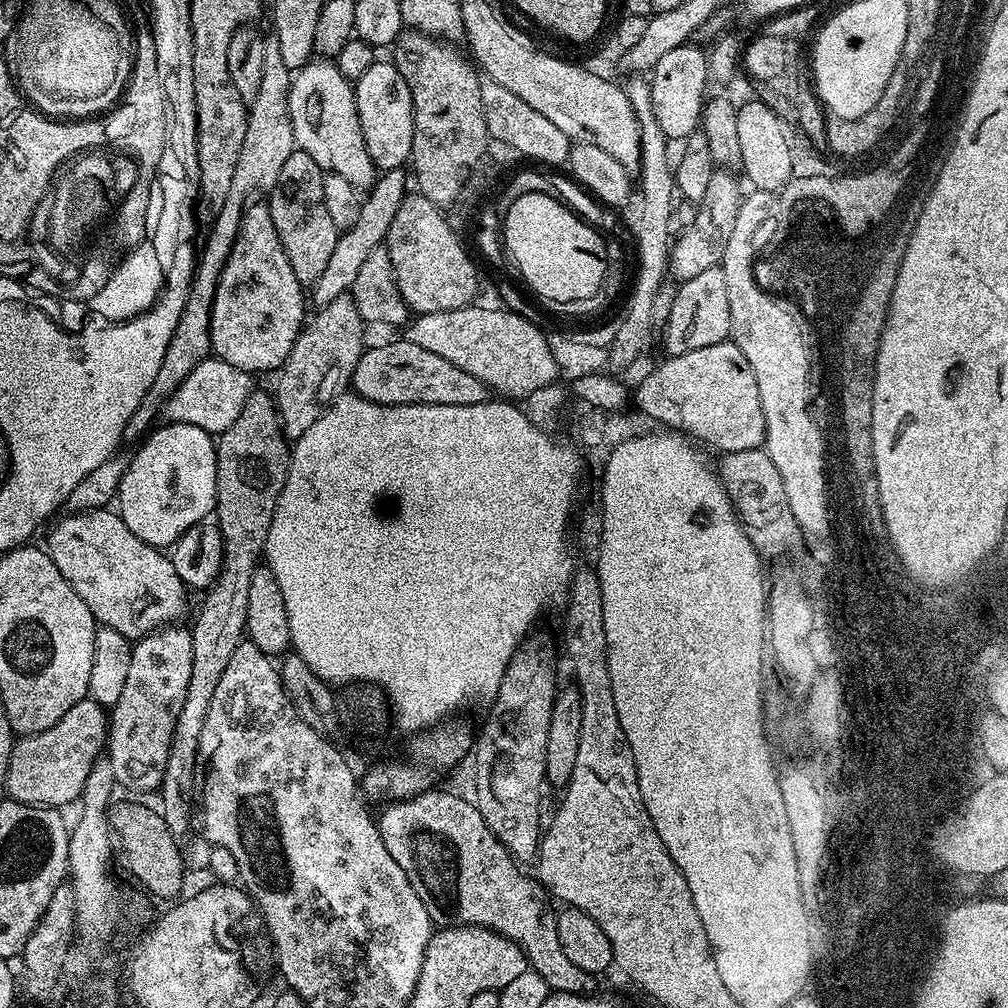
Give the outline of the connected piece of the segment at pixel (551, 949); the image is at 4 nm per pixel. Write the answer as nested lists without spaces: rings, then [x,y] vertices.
[[[429,790],[411,796],[408,800],[398,800],[378,816],[380,837],[390,850],[390,858],[402,866],[414,894],[422,898],[422,906],[430,914],[433,925],[455,926],[458,924],[479,924],[481,928],[493,928],[510,938],[524,951],[531,971],[546,978],[552,992],[570,994],[592,994],[597,991],[595,975],[578,970],[558,942],[557,913],[548,905],[549,893],[539,879],[527,876],[518,861],[502,846],[502,842],[486,826],[479,807],[471,799],[463,800],[452,792]]]

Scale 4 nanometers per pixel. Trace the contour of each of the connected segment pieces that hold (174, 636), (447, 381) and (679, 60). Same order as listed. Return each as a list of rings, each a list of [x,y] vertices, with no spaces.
[[[169,626],[160,628],[156,632],[151,632],[149,636],[143,636],[141,640],[135,641],[132,645],[132,653],[130,654],[130,670],[126,673],[126,682],[122,689],[122,694],[118,698],[118,702],[110,710],[110,723],[108,726],[108,743],[106,745],[106,759],[114,766],[114,781],[124,788],[129,788],[129,793],[140,794],[136,792],[152,792],[155,793],[159,789],[164,771],[166,770],[166,758],[170,758],[170,742],[174,734],[174,726],[178,714],[182,710],[182,702],[186,702],[186,686],[190,686],[190,666],[192,665],[192,633],[184,626]]]
[[[399,338],[388,346],[364,351],[352,375],[351,387],[356,395],[379,404],[474,406],[485,403],[490,396],[488,385],[474,378],[473,374],[405,338]]]
[[[687,42],[670,53],[663,55],[658,64],[650,72],[652,86],[652,105],[654,118],[658,118],[658,126],[662,126],[664,135],[669,141],[683,141],[701,127],[706,95],[704,87],[710,84],[708,75],[708,54],[702,47],[695,48]]]

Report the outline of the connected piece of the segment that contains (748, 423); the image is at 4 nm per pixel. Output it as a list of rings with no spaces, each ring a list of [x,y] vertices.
[[[727,340],[664,360],[660,366],[646,375],[637,390],[634,390],[634,404],[637,404],[648,417],[664,423],[661,425],[669,429],[680,429],[693,439],[702,440],[718,448],[721,453],[754,449],[763,445],[766,430],[760,387],[748,368],[746,356],[735,343]]]

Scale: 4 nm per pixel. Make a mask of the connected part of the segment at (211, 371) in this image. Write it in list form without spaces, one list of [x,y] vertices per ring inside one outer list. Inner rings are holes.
[[[209,358],[203,360],[180,383],[178,390],[165,402],[162,416],[170,424],[189,424],[202,430],[219,434],[234,426],[234,418],[242,414],[246,398],[254,391],[253,377],[249,373],[230,366],[225,360]]]

